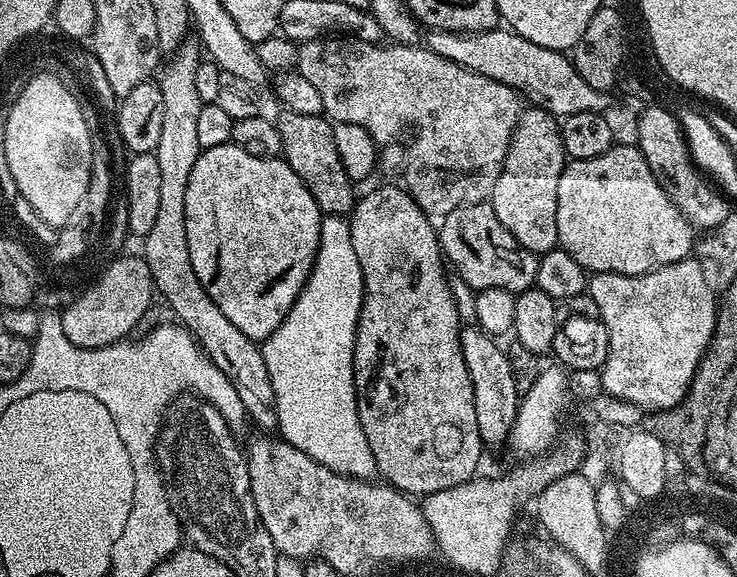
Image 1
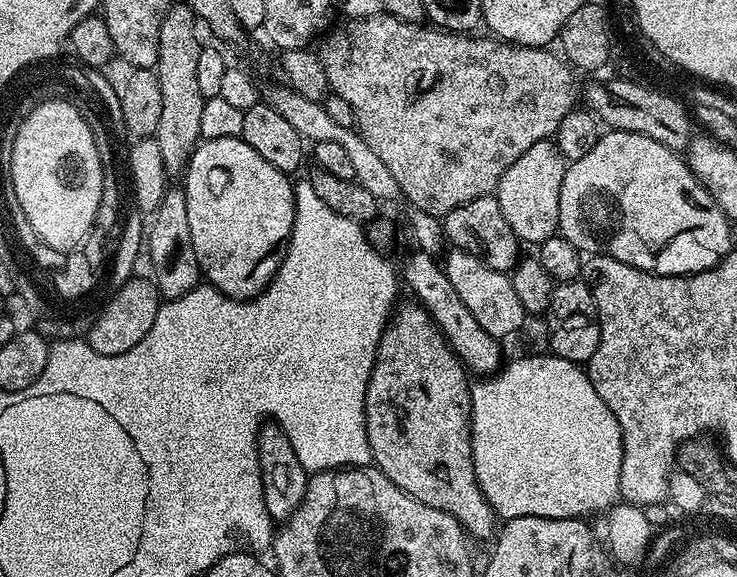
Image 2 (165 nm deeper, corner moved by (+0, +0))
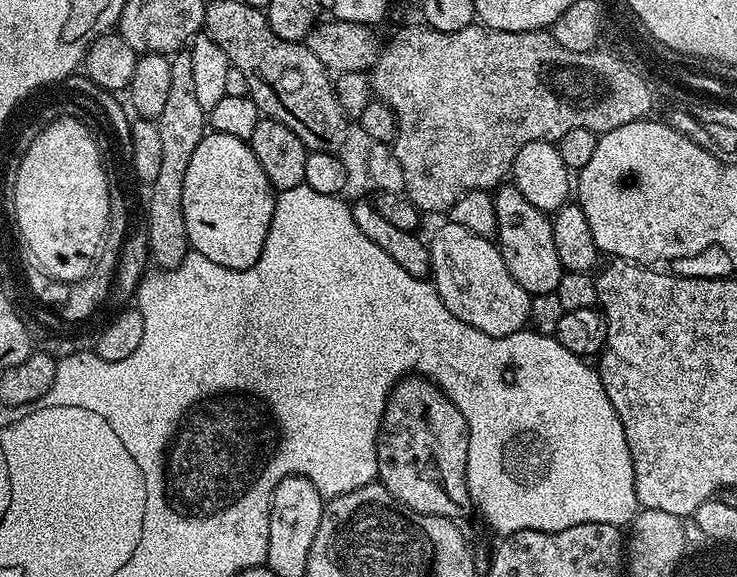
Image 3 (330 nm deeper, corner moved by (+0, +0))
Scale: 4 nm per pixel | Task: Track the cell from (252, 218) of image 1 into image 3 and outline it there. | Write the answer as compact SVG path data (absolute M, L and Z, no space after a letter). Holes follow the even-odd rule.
M213 131L205 134L190 158L186 182L182 182L182 214L186 218L186 234L191 251L230 270L254 266L262 254L262 246L266 246L266 234L270 230L275 205L273 186L266 178L262 166L258 166L258 158L254 158L251 147L243 140L230 138L230 134Z

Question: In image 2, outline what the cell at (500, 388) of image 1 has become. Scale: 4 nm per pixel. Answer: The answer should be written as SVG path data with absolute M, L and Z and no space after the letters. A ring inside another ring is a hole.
M419 250L412 253L404 260L404 272L402 268L402 280L408 283L408 288L413 292L420 307L425 308L430 314L432 321L440 327L444 339L452 348L452 352L459 357L464 366L475 375L493 375L503 365L501 341L490 334L474 319L474 314L466 307L466 302L454 290L450 278L446 278L444 265L437 257L426 254Z

